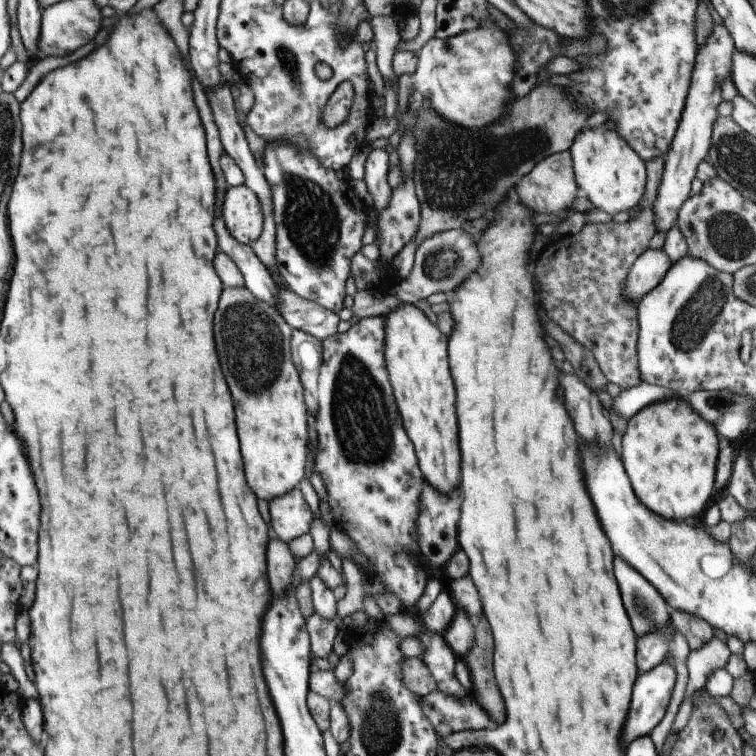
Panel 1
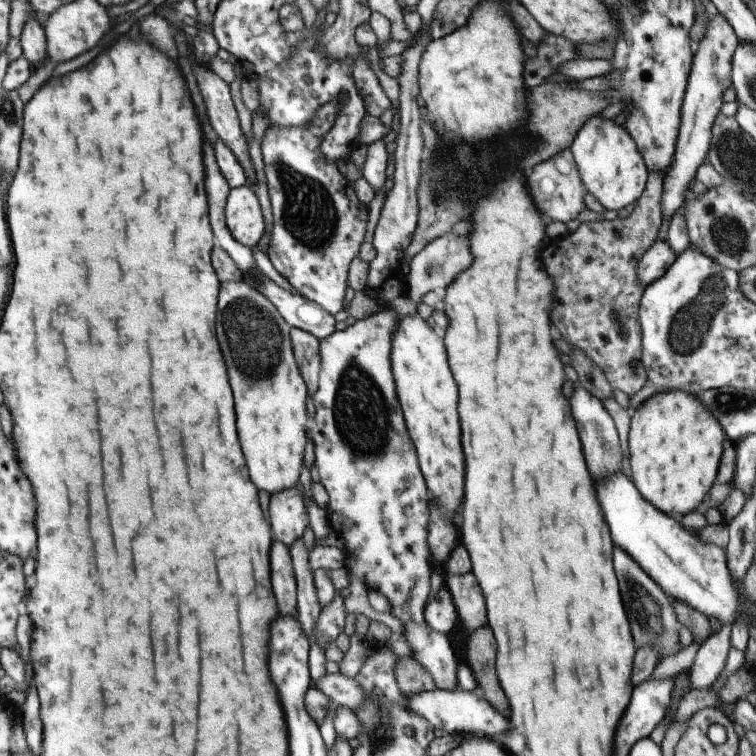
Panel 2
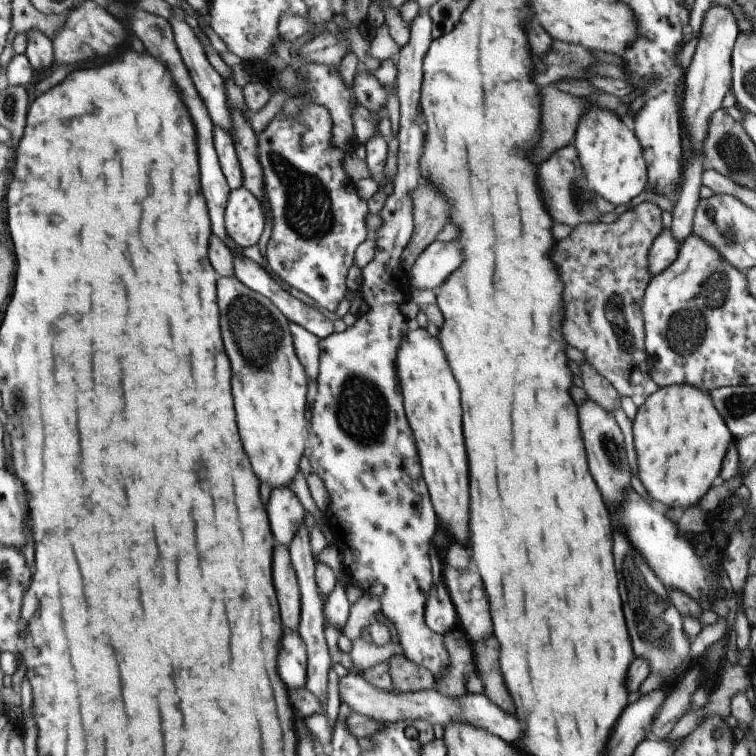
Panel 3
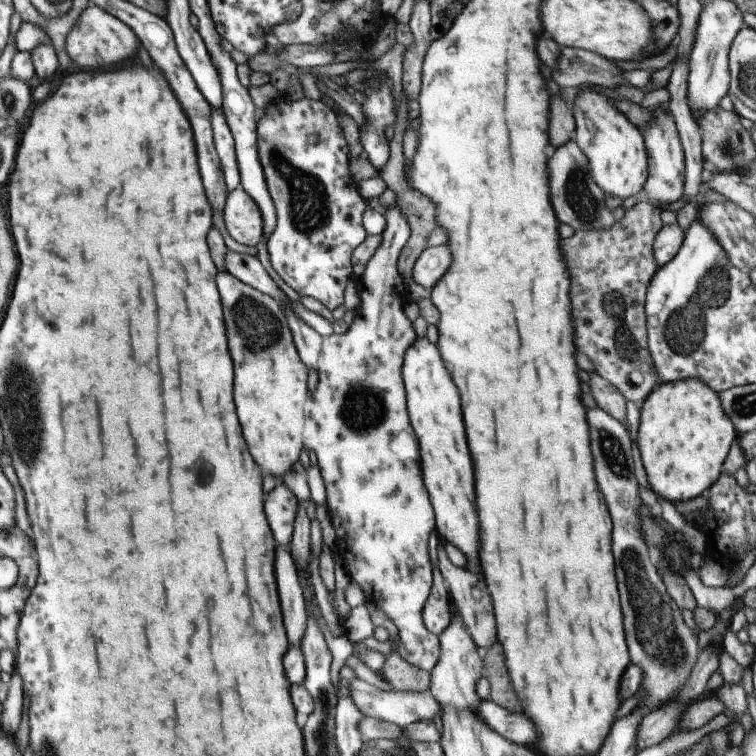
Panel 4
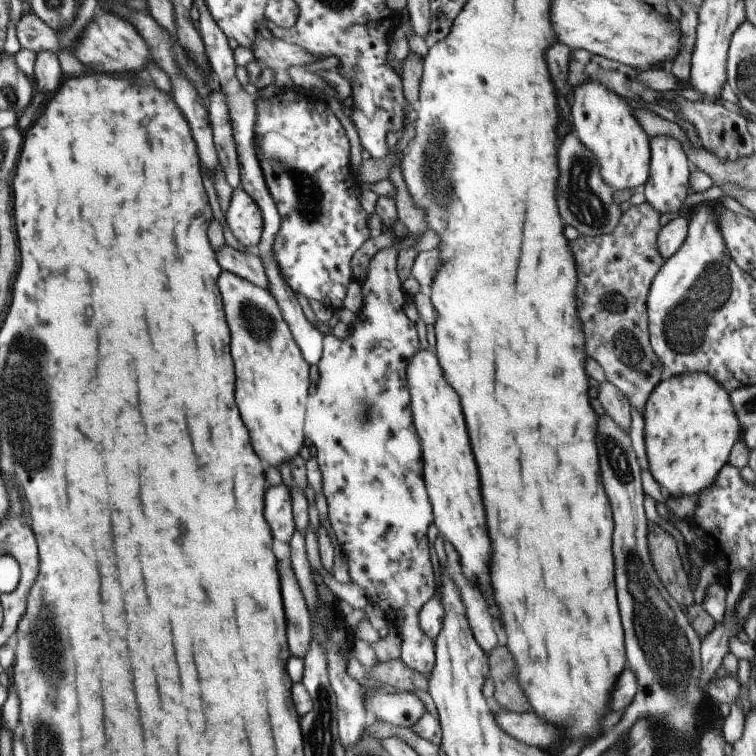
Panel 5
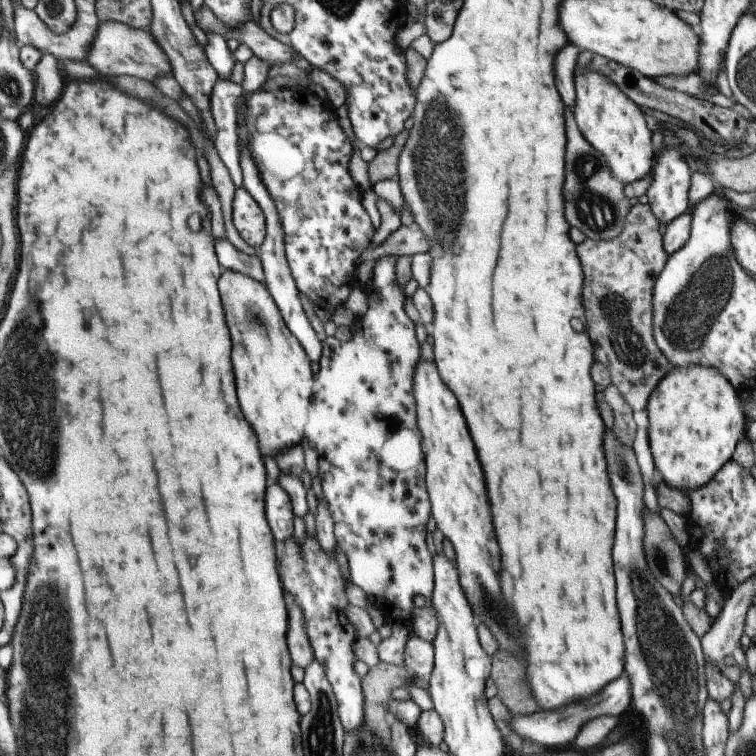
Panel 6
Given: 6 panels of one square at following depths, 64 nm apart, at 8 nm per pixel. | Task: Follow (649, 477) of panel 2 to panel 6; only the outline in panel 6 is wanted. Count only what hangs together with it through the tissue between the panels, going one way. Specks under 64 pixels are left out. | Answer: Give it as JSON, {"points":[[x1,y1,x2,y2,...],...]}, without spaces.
{"points":[[674,367,654,388,647,402,650,428,649,446,654,458,656,477,683,492,708,484,723,464,732,460,738,441,747,438,743,402,739,390,714,367]]}

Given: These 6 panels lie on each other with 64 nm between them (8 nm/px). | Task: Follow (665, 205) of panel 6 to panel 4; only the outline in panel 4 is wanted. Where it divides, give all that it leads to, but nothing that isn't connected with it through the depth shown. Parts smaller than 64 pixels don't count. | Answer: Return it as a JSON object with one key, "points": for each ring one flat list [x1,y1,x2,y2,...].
{"points":[[666,104,659,106,665,109,668,115,664,114,664,112,653,112,653,120,649,123,649,126,643,127,640,130,645,140,648,155,648,178,643,186,645,200,650,201,663,210,665,204,670,204,683,198,685,187,685,152,678,129,669,114]]}

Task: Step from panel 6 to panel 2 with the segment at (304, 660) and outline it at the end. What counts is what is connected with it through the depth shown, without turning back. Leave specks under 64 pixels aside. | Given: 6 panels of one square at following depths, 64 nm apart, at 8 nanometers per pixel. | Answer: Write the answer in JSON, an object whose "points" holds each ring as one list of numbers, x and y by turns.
{"points":[[274,542,270,552,270,566,272,566,270,570,272,588,278,600,280,614,294,617,297,614,297,580,289,547,283,542]]}

